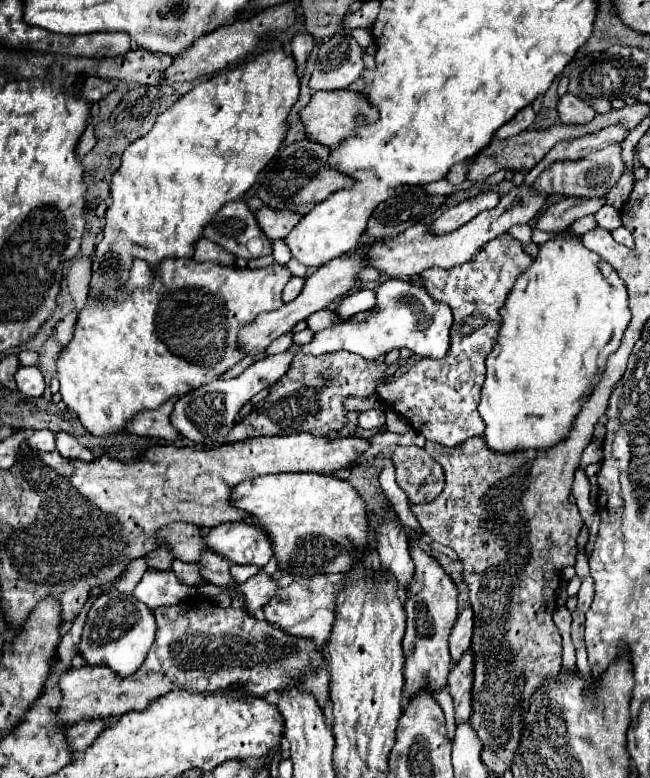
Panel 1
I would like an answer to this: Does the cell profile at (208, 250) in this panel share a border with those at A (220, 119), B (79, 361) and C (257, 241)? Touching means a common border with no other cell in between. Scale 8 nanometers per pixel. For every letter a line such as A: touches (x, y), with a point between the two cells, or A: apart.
A: touches (193, 247)
B: touches (206, 261)
C: touches (215, 242)

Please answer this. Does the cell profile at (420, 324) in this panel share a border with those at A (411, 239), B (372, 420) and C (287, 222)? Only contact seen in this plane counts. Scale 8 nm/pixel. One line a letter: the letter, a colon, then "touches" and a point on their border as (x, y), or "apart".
A: touches (395, 277)
B: apart
C: apart

